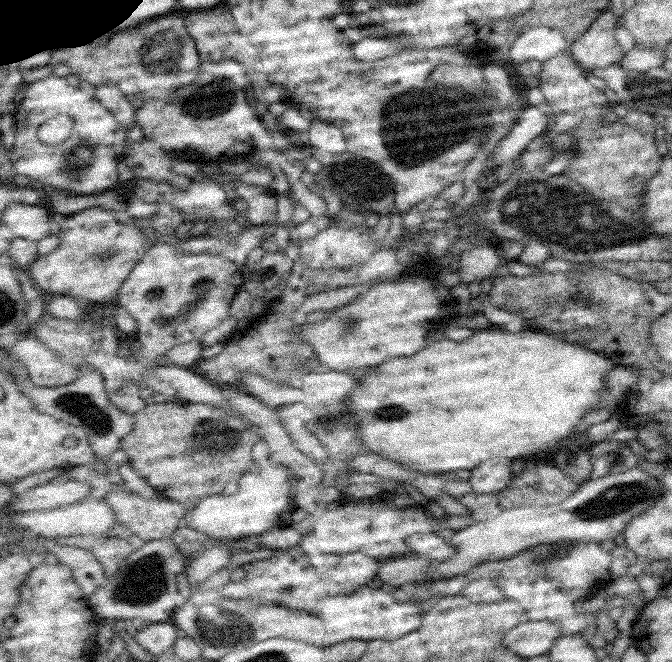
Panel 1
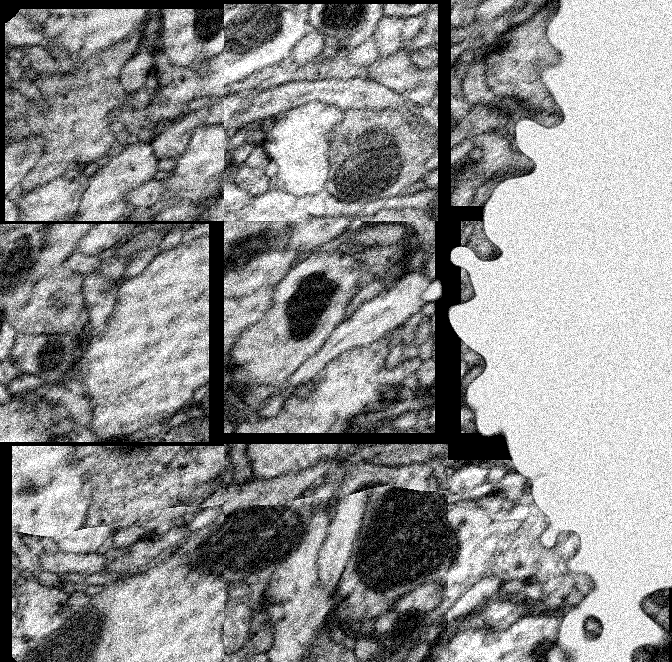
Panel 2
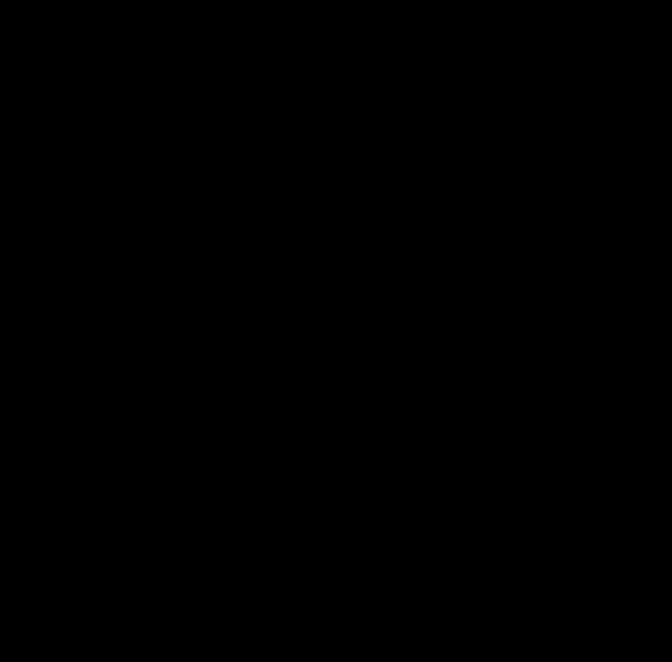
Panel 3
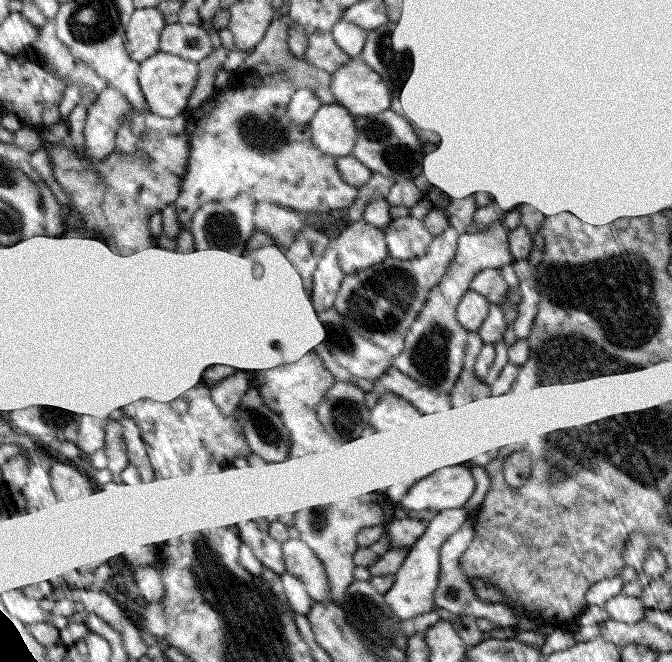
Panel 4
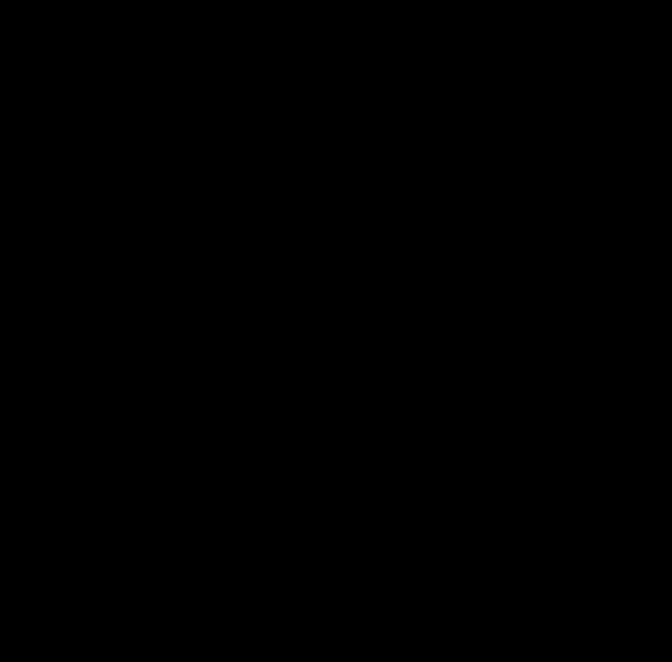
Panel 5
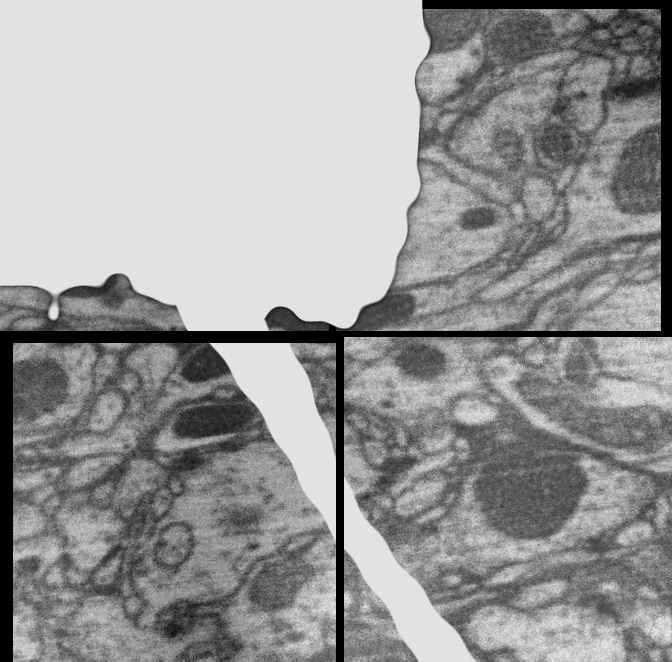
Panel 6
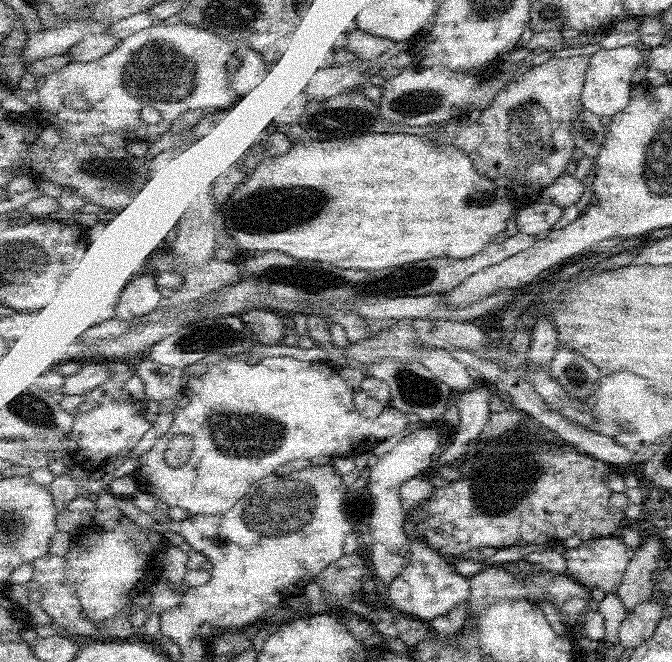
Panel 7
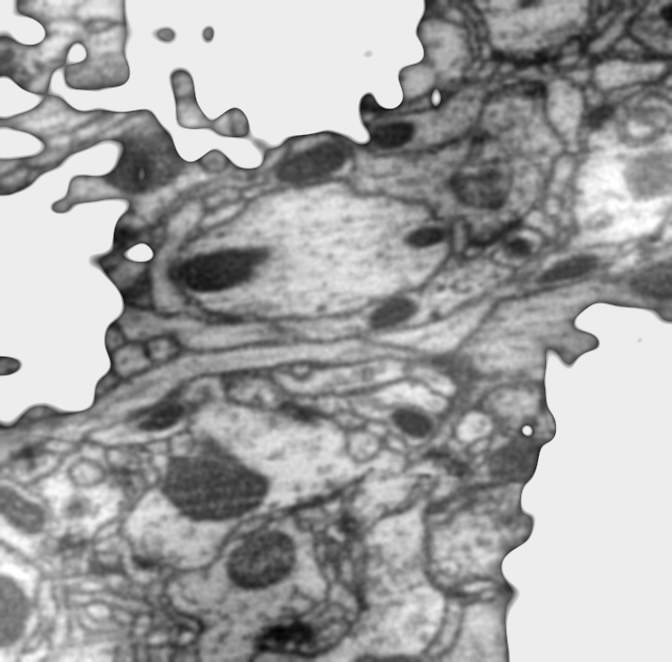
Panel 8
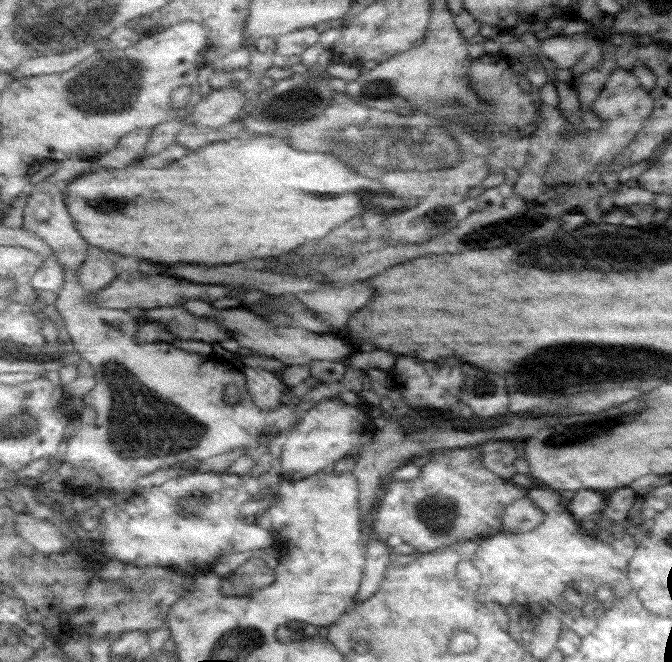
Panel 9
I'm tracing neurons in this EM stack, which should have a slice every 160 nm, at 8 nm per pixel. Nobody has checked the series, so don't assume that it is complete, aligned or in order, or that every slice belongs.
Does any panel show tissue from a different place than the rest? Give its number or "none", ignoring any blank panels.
4

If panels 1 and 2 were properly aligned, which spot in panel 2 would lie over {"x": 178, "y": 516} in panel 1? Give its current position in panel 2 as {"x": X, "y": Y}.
{"x": 356, "y": 92}

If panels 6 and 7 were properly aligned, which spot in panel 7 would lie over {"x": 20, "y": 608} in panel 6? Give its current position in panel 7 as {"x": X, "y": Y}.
{"x": 27, "y": 497}

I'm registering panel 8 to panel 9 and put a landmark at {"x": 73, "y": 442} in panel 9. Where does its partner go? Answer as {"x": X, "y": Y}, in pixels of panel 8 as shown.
{"x": 140, "y": 507}

